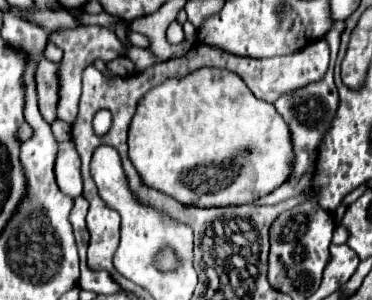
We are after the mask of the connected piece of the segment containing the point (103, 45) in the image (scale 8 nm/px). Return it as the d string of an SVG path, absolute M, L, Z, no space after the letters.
M80 26L80 28L54 28L50 30L49 41L64 50L64 58L60 62L60 104L58 104L58 118L66 124L74 124L78 116L78 96L82 86L82 70L90 66L96 58L102 58L104 62L110 62L118 56L130 56L130 46L126 46L114 30L102 28L102 26Z

